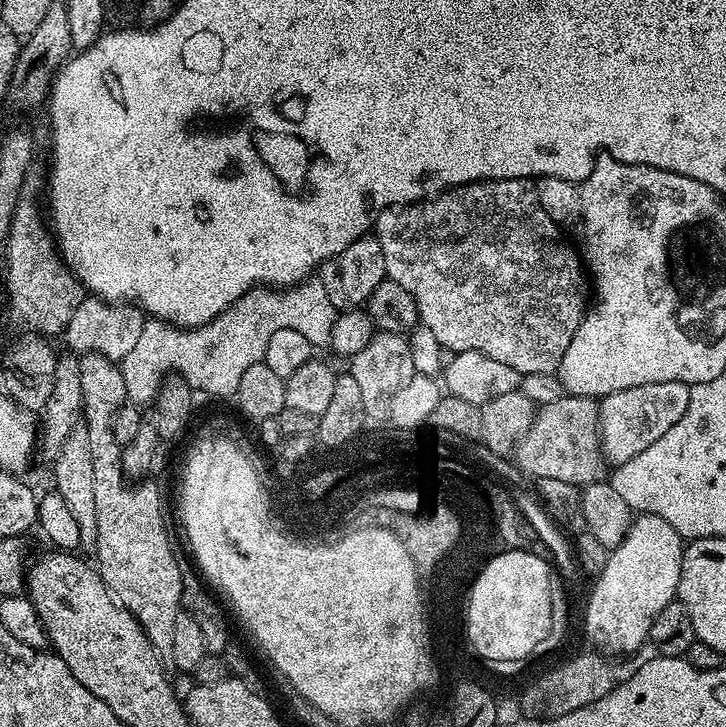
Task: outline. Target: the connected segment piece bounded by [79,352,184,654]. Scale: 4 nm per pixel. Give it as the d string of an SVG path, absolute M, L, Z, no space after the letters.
M89 352L79 357L82 374L82 427L90 438L90 458L94 469L94 514L96 515L96 551L95 563L98 565L100 577L109 592L116 597L129 614L139 622L144 633L152 639L152 645L161 654L172 651L174 642L174 622L181 615L182 578L184 572L176 561L176 552L172 549L172 540L168 537L168 524L164 521L164 504L160 501L160 488L148 482L130 482L122 466L120 453L122 445L114 431L116 415L125 407L128 395L126 382L122 378L119 367L102 354Z

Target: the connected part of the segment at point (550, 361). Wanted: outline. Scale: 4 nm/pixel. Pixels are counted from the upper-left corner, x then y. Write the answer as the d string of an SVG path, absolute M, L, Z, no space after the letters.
M531 179L527 180L482 180L479 184L464 184L461 188L449 188L446 192L441 192L438 196L433 196L426 200L421 200L414 204L405 204L403 206L393 206L385 208L374 221L374 235L376 241L382 246L382 258L386 258L386 270L388 271L387 279L398 282L398 286L402 286L402 290L406 290L406 294L410 294L410 298L414 298L414 302L420 311L420 324L430 330L434 334L434 338L438 340L442 349L449 353L458 352L481 352L490 358L494 358L494 362L506 362L506 366L510 366L514 370L518 370L521 374L550 374L551 372L559 373L560 363L562 362L562 354L566 354L566 346L570 346L570 338L574 338L574 330L578 330L580 319L583 318L586 311L586 300L584 304L584 280L586 284L586 268L582 263L582 257L575 247L570 243L569 237L565 235L559 224L556 224L550 214L546 214L546 210L542 210L542 202L536 193L537 185Z

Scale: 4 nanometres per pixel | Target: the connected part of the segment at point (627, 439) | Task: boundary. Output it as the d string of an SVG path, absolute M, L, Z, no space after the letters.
M650 382L603 397L599 401L600 451L605 461L612 466L625 464L634 454L642 454L646 446L654 446L654 442L682 418L689 402L689 385L682 382Z

